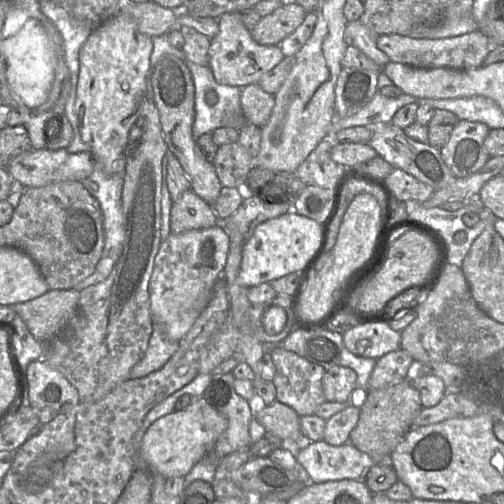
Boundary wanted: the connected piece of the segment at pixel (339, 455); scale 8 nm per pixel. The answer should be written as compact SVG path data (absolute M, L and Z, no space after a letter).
M324 440L306 441L297 455L300 469L309 482L320 483L343 479L363 479L368 467L374 463L351 443L332 446Z

